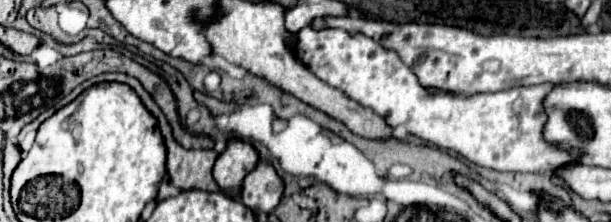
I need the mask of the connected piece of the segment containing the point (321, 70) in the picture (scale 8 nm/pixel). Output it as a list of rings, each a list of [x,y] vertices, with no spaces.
[[[304,26],[296,32],[296,44],[298,52],[294,52],[294,56],[310,68],[310,72],[350,96],[350,100],[382,116],[390,128],[404,124],[410,134],[442,150],[458,152],[476,166],[514,172],[550,172],[556,166],[576,162],[574,152],[556,150],[542,138],[546,116],[540,102],[552,88],[550,84],[474,96],[428,94],[422,84],[418,84],[414,70],[402,64],[396,52],[382,48],[368,36],[350,36],[340,28],[314,30]]]

